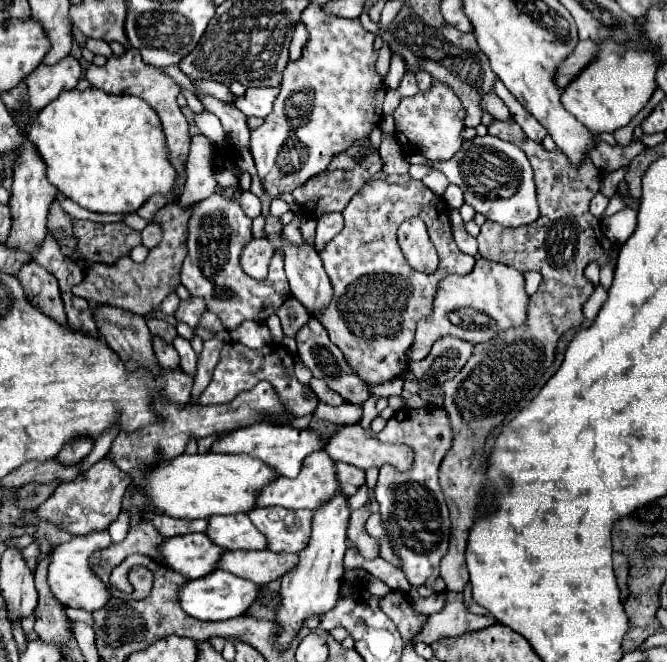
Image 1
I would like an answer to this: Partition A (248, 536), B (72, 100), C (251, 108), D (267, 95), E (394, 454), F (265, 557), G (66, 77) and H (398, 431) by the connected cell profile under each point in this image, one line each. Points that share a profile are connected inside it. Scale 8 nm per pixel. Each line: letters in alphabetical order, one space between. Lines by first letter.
A
B
C D
E
F
G
H

